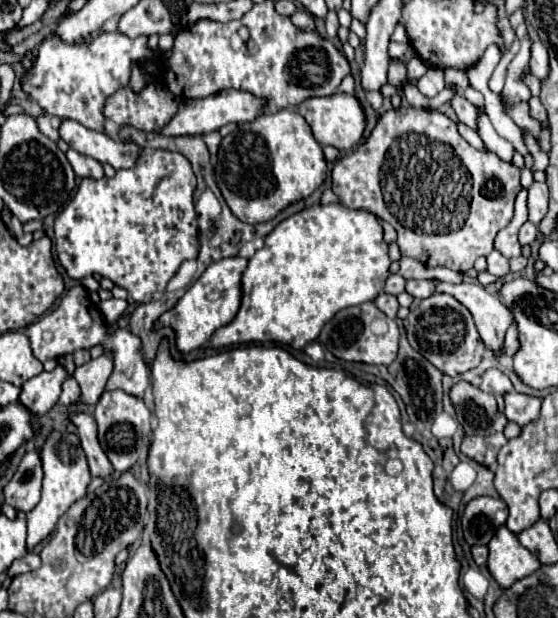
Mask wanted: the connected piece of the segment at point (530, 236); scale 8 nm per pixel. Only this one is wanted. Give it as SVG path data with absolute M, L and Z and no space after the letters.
M525 222L519 230L519 244L531 244L537 238L537 226L533 222Z

